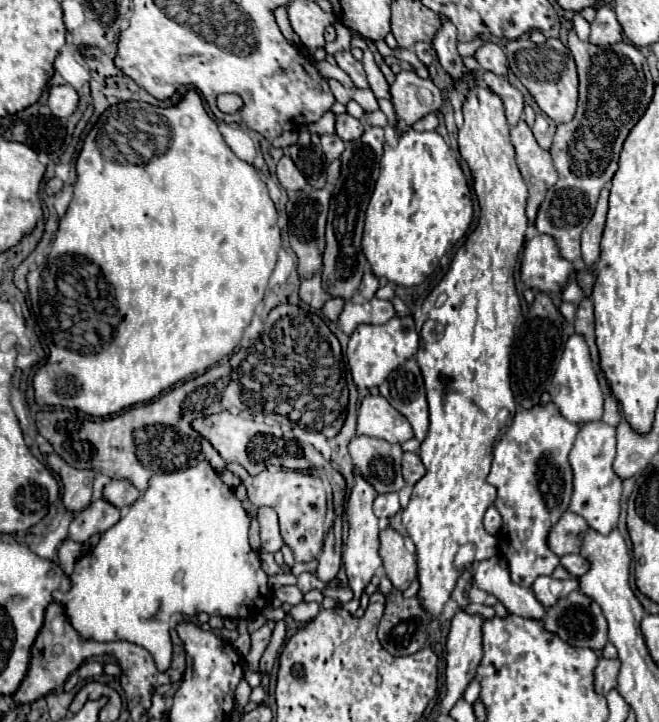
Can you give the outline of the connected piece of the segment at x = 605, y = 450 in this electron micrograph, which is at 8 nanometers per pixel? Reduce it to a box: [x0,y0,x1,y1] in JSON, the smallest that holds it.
[569,422,622,534]

